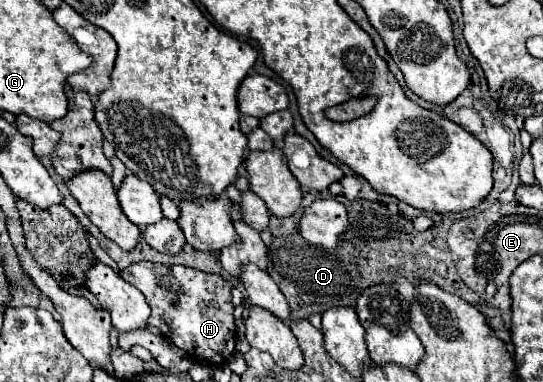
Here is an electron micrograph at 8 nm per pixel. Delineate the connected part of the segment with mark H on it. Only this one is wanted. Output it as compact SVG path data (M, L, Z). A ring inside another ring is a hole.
M138 262L128 266L122 272L122 278L138 290L142 290L142 294L146 296L152 308L150 326L160 328L162 334L174 346L188 352L192 360L218 366L224 364L234 352L236 326L232 316L234 306L230 302L230 282L222 280L216 274L206 274L188 266L162 266L152 262ZM174 300L178 302L172 304Z

